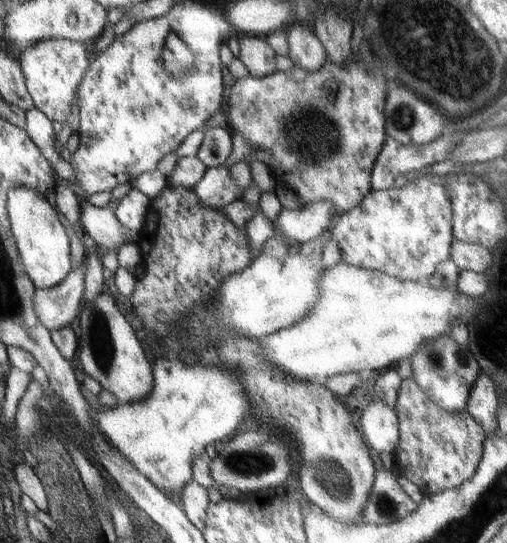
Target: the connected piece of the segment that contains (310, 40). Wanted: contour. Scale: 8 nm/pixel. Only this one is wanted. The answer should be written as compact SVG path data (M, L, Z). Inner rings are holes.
M292 25L287 34L289 59L307 73L319 71L328 60L326 50L311 28Z

